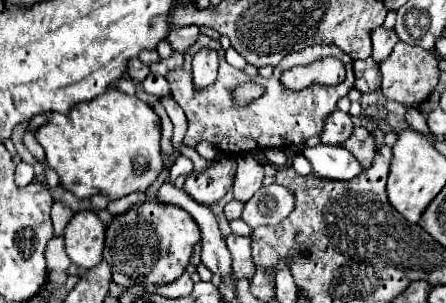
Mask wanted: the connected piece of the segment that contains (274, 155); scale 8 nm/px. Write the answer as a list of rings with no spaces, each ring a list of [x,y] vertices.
[[[266,149],[264,155],[266,155],[266,159],[268,159],[272,165],[278,165],[278,167],[286,165],[286,161],[288,161],[288,157],[286,157],[286,153],[284,153],[282,149]]]

